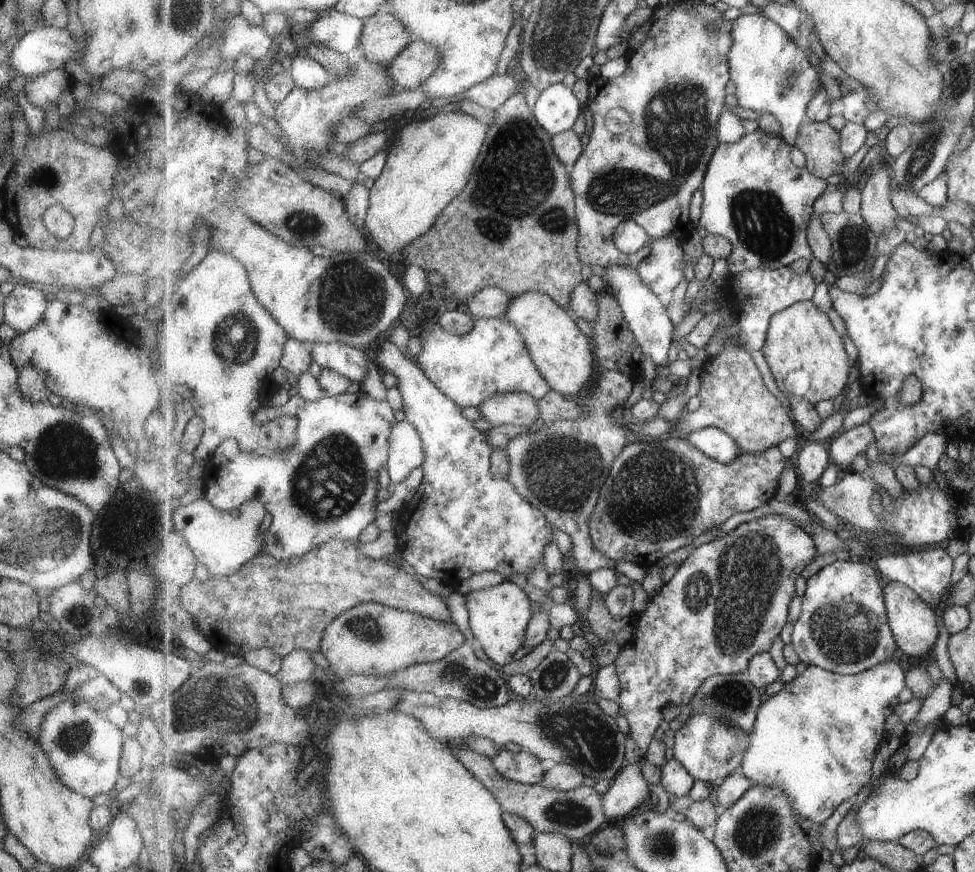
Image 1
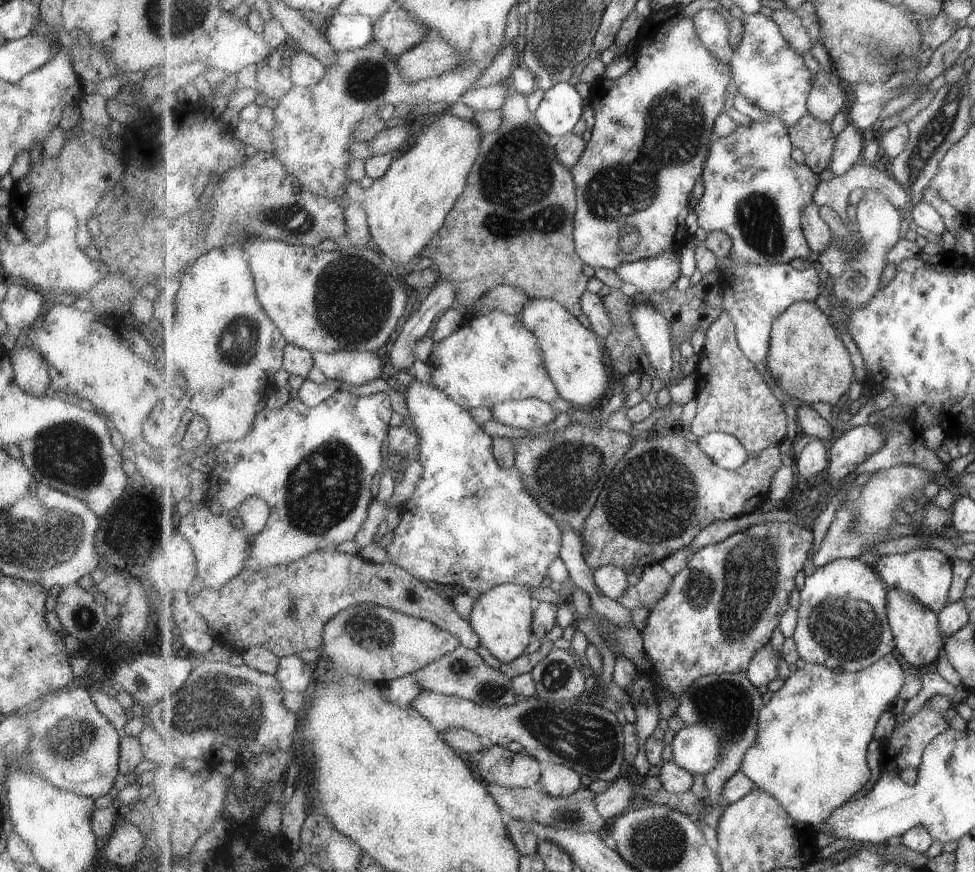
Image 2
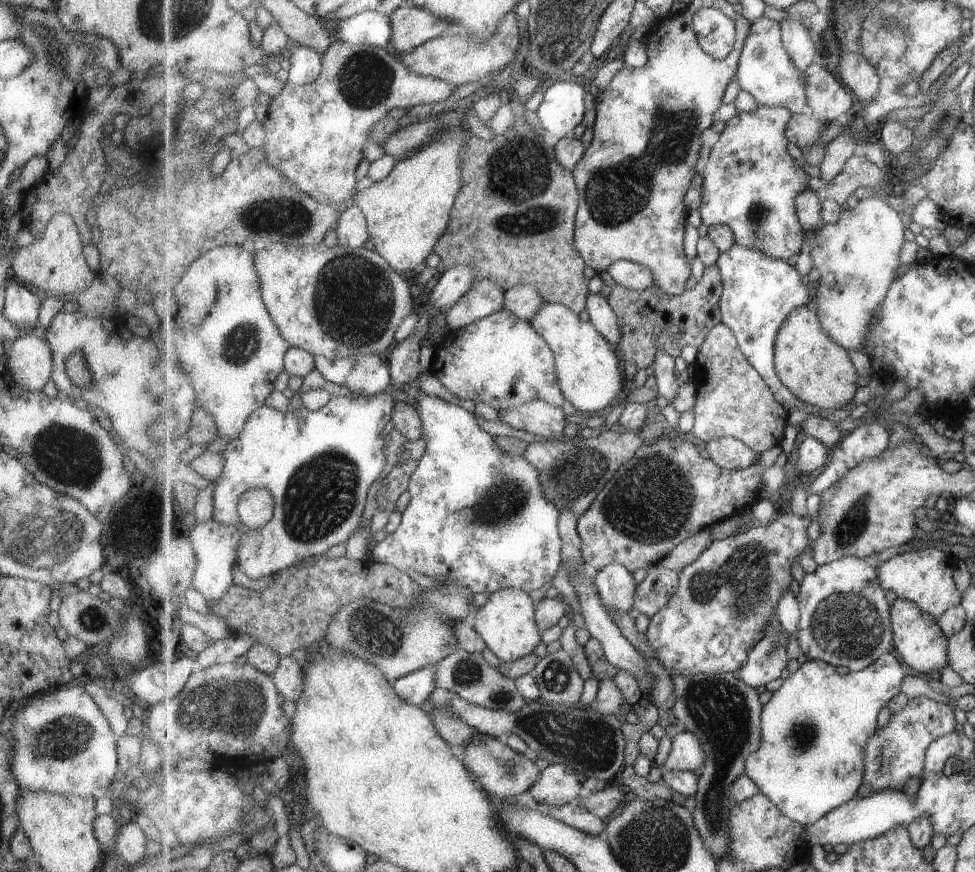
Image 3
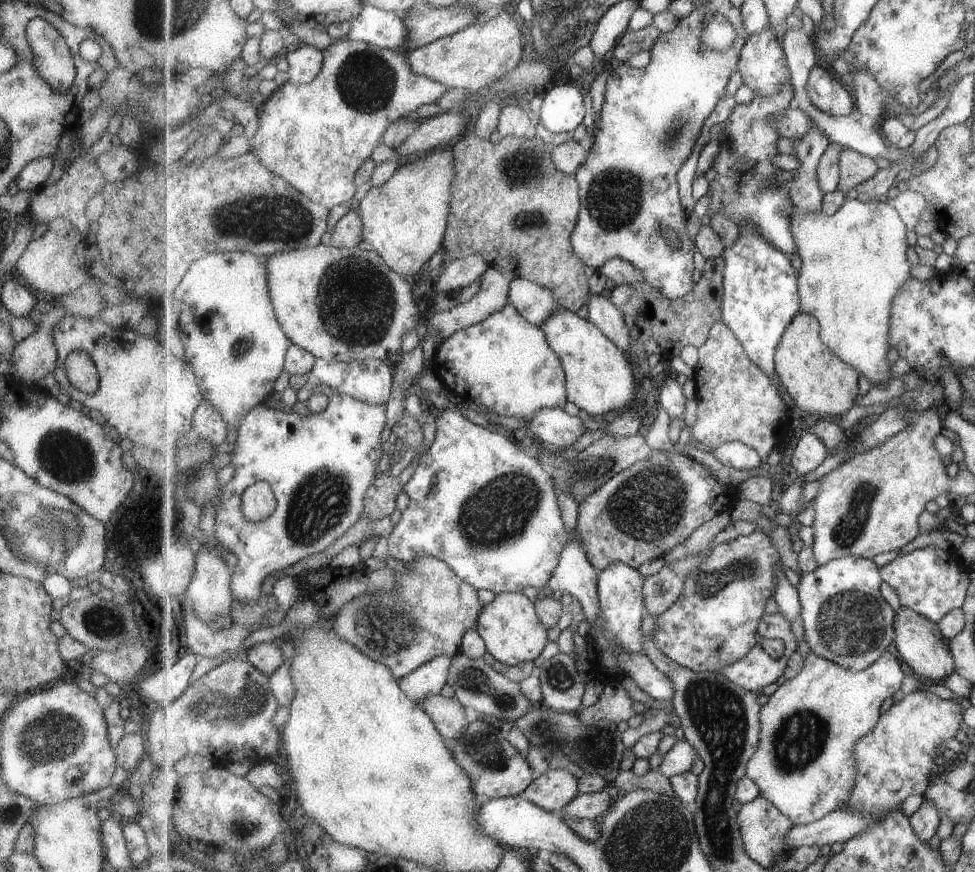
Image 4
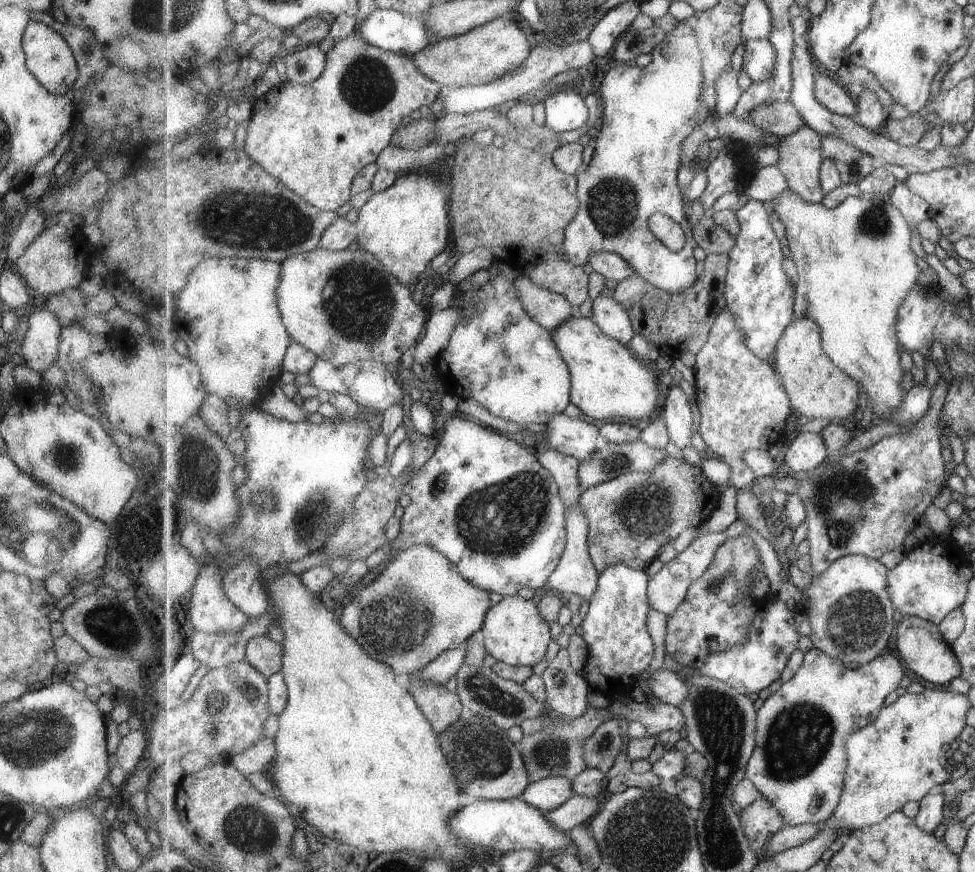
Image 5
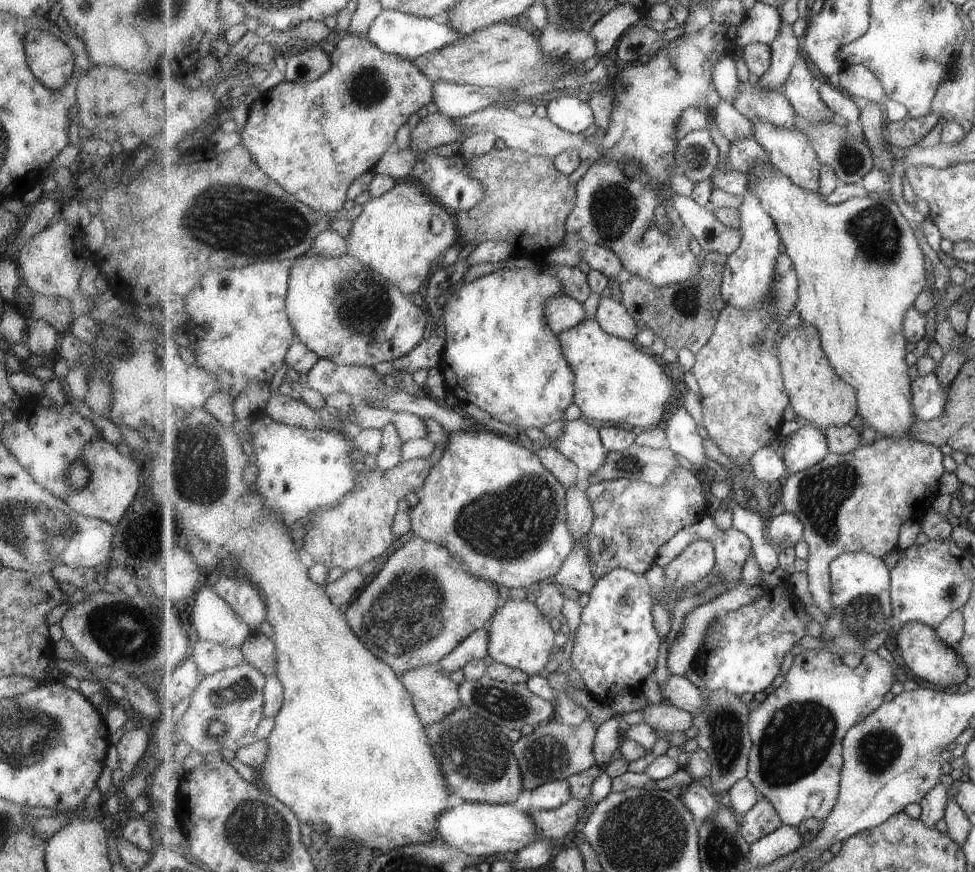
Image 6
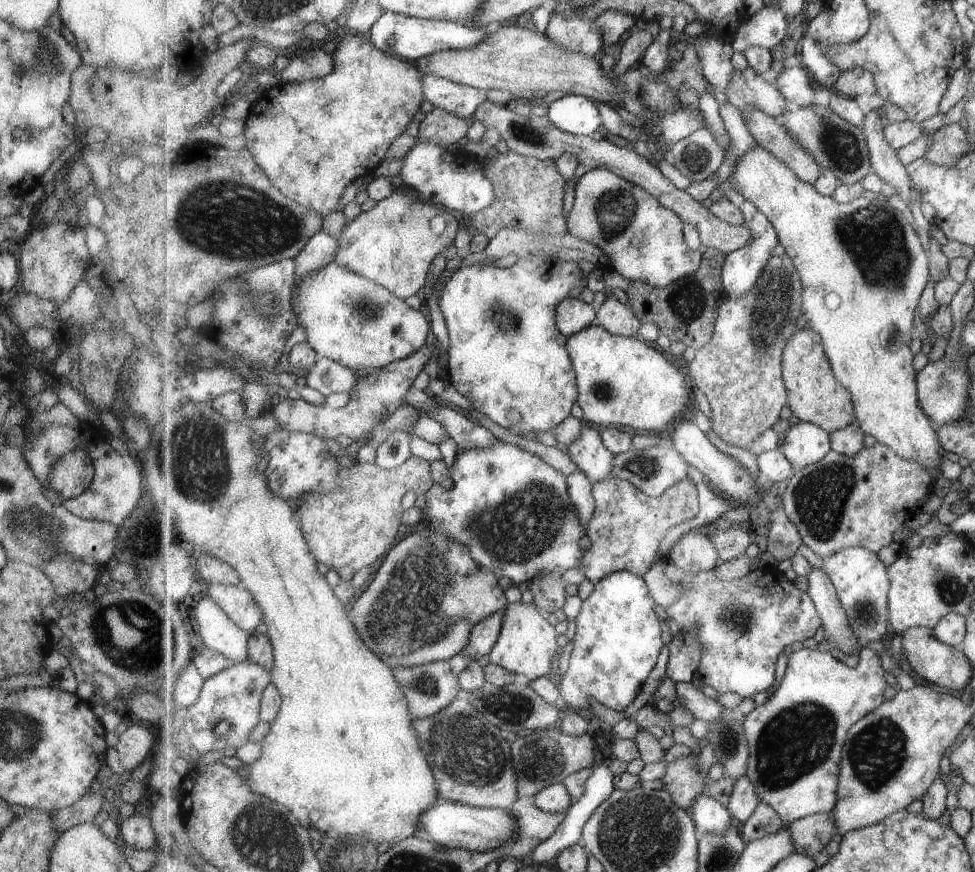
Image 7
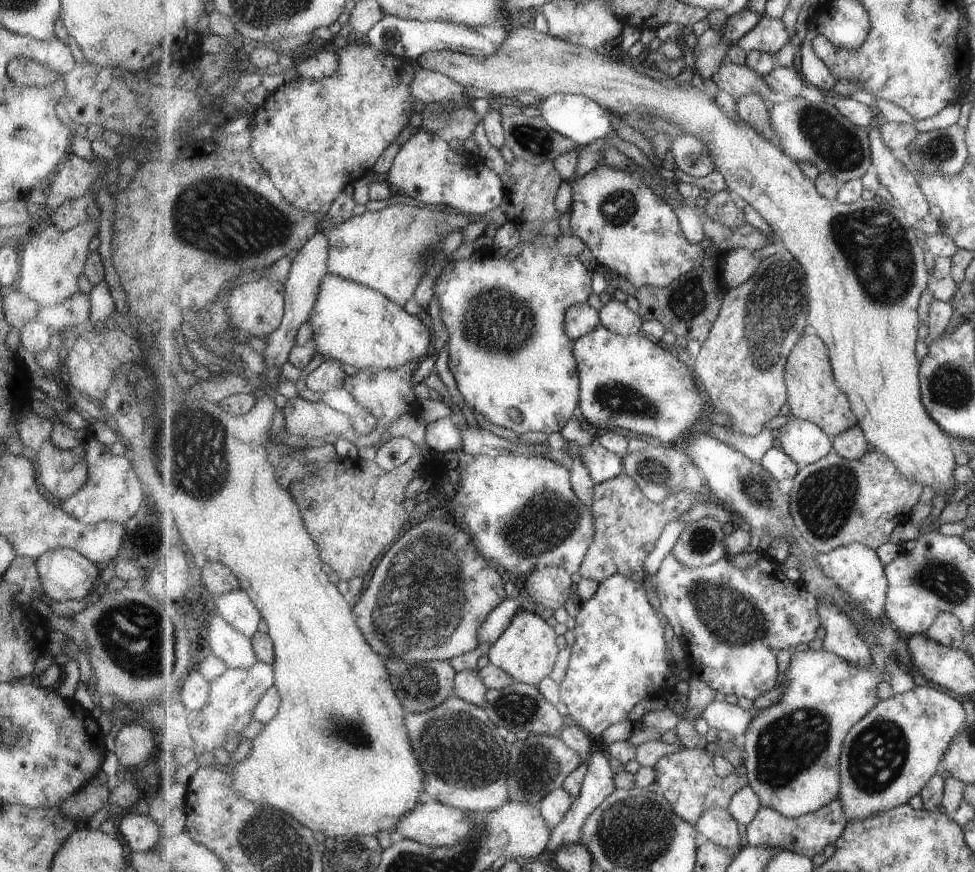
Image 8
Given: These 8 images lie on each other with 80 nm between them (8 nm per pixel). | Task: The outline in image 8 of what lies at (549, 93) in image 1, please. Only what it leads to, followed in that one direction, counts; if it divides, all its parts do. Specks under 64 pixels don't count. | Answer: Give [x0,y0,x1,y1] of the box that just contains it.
[539,93,615,146]

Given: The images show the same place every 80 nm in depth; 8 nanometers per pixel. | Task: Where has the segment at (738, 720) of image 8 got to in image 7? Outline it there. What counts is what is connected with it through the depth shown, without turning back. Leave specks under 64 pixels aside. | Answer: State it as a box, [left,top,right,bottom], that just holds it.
[675,682,725,723]

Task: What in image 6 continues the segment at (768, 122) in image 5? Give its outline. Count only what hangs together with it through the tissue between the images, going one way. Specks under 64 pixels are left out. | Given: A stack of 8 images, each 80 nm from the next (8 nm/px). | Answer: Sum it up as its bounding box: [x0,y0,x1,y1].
[733,74,797,130]

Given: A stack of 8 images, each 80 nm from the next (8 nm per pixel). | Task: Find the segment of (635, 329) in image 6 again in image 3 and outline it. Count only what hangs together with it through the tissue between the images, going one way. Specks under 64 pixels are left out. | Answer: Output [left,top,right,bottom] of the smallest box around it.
[586,293,622,346]

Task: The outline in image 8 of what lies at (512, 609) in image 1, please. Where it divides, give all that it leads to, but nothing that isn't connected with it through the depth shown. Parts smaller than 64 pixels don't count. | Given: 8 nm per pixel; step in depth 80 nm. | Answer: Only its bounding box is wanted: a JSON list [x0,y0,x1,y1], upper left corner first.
[487,609,559,687]

